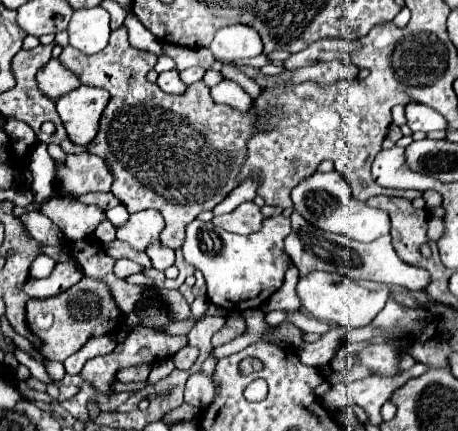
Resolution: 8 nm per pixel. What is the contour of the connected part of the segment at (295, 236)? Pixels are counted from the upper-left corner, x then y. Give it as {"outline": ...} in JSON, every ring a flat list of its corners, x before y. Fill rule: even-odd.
{"outline":[[296,210,292,212,290,218,292,218,292,232,286,238,286,252,294,260,300,274,304,276,314,270,322,270,322,272,336,272,352,280,372,280,372,282,382,282,382,284,404,286,408,290,426,290,430,284,428,270,418,268,418,266,408,266,406,262,398,258,390,242,390,234,370,244,362,244,350,238,342,238,342,234,326,234,324,230,310,226,310,222,306,222]]}

